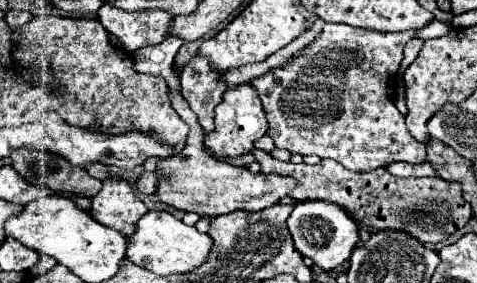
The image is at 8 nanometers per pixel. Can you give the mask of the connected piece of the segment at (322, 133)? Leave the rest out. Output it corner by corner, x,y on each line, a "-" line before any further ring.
324,24
322,32
308,46
296,52
284,66
254,78
250,84
258,92
268,118
266,134
274,140
276,148
284,148
300,156
316,154
320,158
332,158
352,172
368,172
392,162
426,162
426,144
416,142
408,134
404,116
394,106
396,72
404,58
402,50
414,34
416,30
382,34
348,24

